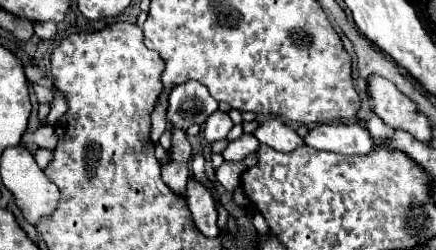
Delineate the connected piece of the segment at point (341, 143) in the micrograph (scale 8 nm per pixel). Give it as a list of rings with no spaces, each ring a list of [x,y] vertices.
[[[317,125],[313,127],[305,143],[319,151],[333,151],[341,155],[369,155],[375,151],[375,139],[367,127],[353,125]]]

